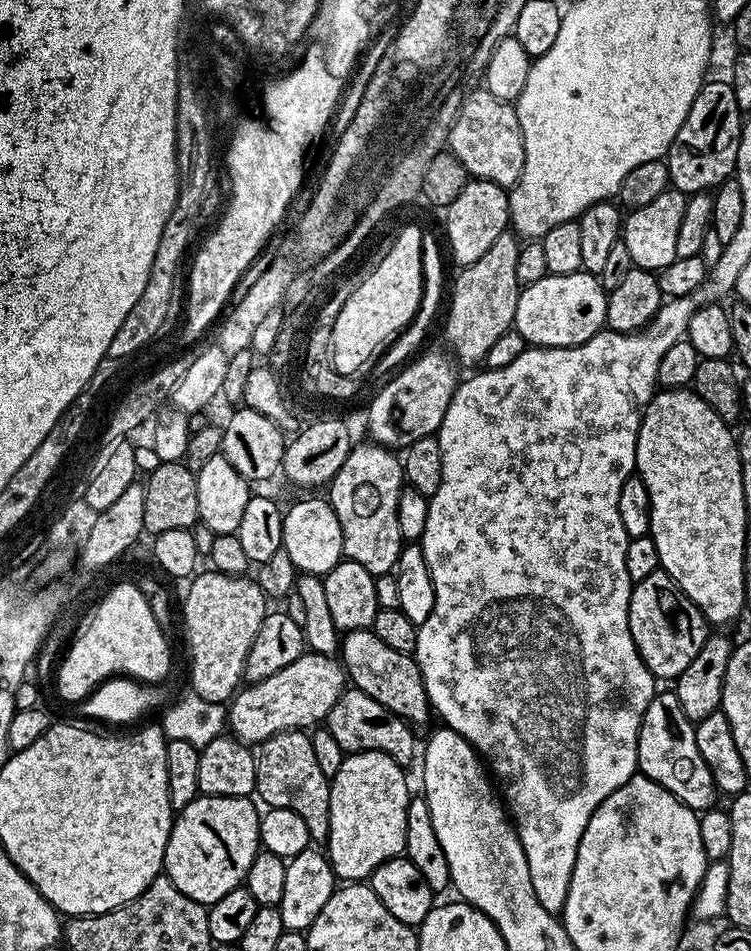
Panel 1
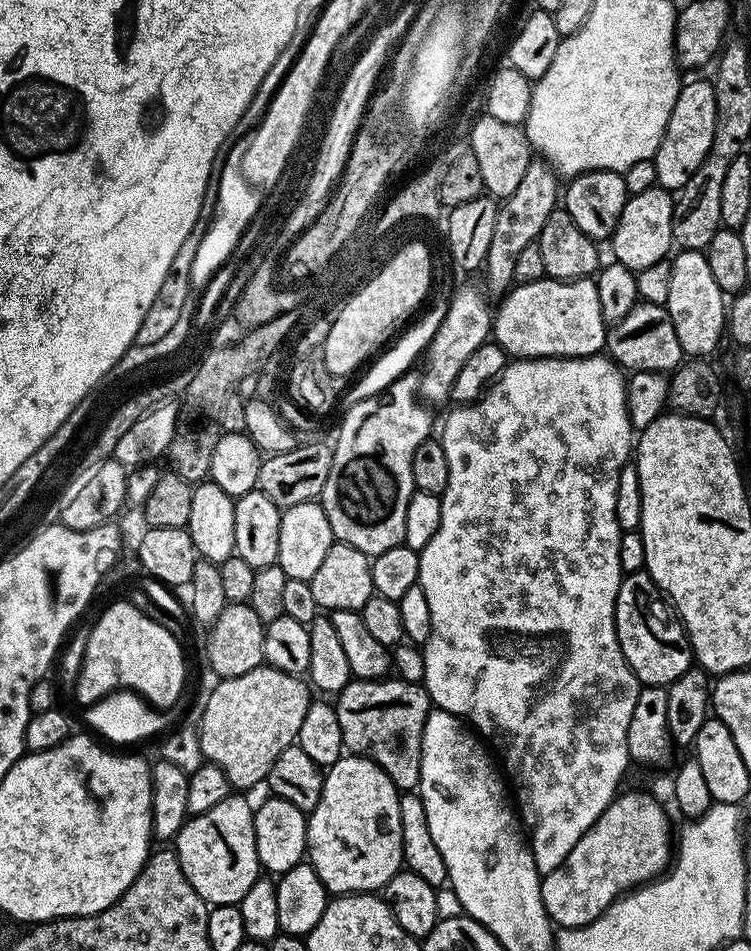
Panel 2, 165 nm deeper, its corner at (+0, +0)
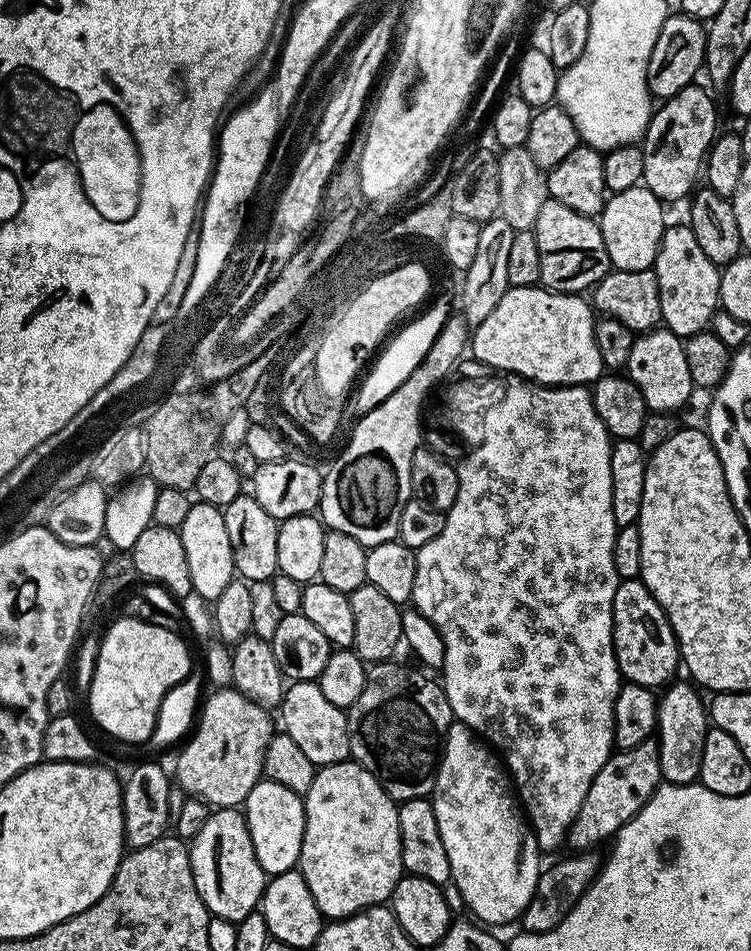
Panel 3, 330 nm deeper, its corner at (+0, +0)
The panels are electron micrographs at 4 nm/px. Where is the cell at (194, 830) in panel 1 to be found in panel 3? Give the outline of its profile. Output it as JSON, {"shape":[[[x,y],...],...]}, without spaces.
{"shape":[[[239,807],[215,809],[206,826],[192,837],[190,851],[198,894],[215,919],[239,922],[257,911],[264,894],[266,873],[254,854],[254,842]]]}

